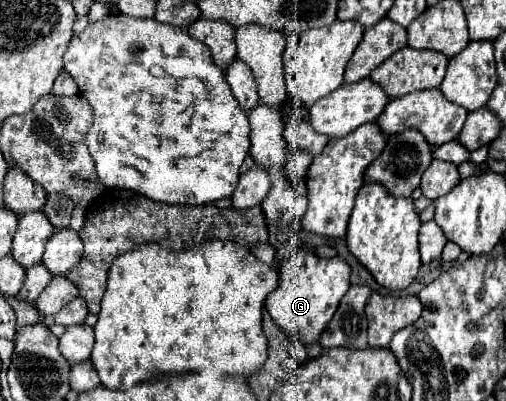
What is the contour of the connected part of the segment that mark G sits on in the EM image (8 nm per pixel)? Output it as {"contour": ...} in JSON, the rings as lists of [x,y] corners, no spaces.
{"contour":[[[299,248],[291,258],[279,266],[279,286],[267,296],[265,308],[289,336],[305,340],[305,344],[317,342],[319,332],[325,330],[339,300],[349,290],[351,266],[343,258],[321,258],[309,248]]]}

